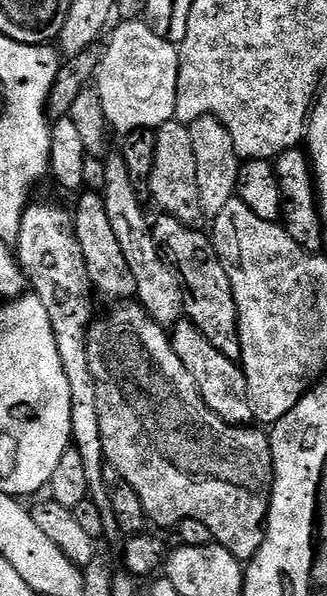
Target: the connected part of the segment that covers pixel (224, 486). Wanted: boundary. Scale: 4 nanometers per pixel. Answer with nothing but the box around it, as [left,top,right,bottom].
[88,301,272,561]

